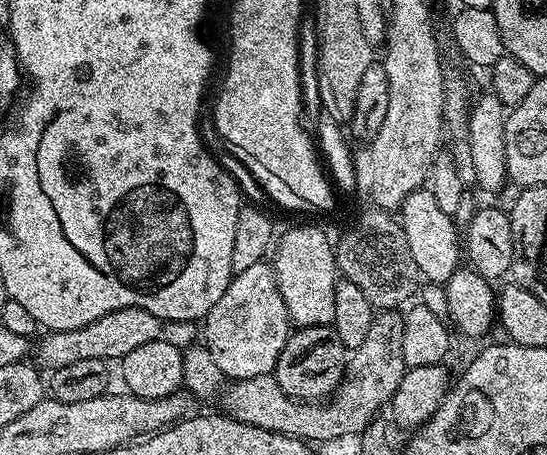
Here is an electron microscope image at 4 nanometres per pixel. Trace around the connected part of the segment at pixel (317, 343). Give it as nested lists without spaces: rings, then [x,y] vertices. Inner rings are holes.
[[[305,325],[296,328],[287,338],[285,347],[275,364],[273,376],[287,397],[296,397],[299,401],[320,402],[330,398],[336,387],[343,381],[343,372],[347,369],[348,360],[349,350],[341,343],[334,327],[331,325]]]

